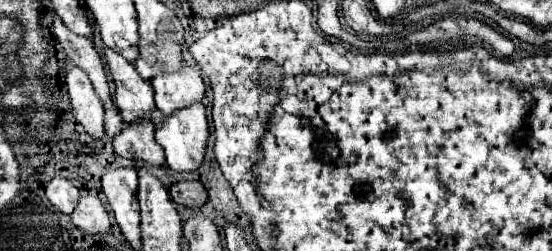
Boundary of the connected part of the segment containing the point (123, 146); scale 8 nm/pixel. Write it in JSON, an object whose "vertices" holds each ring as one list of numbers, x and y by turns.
{"vertices":[[139,121,137,125,125,125,113,139,115,153,125,159,141,161,153,167,165,167,163,149,155,141,155,127,151,121]]}

